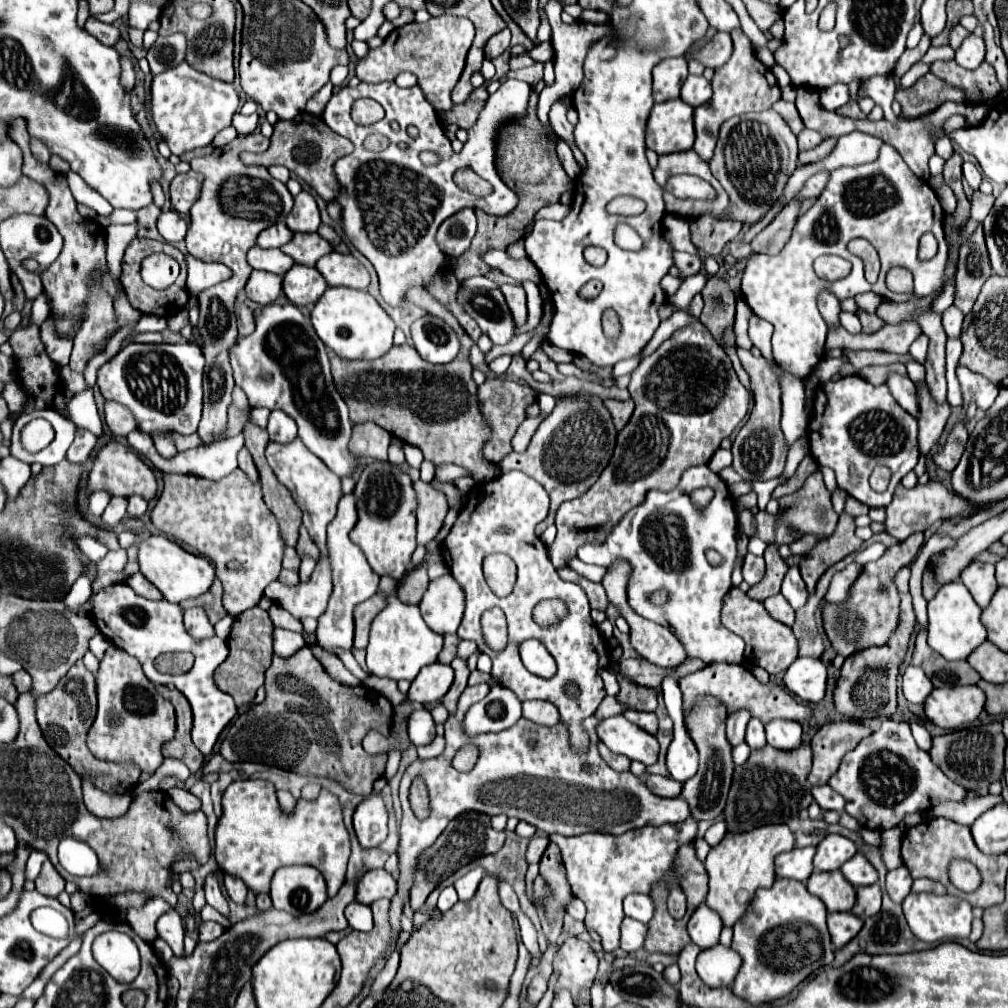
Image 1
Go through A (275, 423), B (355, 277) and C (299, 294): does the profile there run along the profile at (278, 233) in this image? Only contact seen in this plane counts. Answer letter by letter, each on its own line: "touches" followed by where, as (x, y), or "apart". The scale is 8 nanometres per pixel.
A: apart
B: apart
C: apart

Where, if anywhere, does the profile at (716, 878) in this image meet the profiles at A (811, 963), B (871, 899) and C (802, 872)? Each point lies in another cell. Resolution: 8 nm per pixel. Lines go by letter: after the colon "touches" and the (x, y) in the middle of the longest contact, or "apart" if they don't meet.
A: touches (752, 899)
B: apart
C: touches (776, 857)

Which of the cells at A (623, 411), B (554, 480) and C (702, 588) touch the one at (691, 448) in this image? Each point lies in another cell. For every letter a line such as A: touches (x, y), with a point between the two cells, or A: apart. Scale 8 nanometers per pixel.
A: touches (631, 414)
B: touches (592, 483)
C: touches (639, 504)

